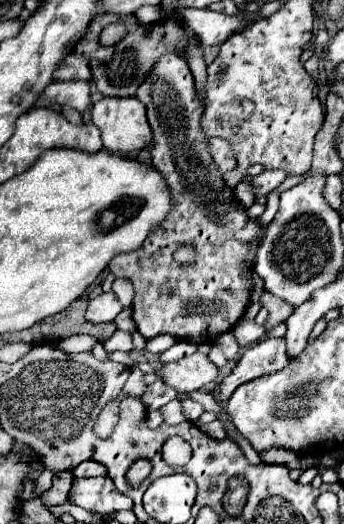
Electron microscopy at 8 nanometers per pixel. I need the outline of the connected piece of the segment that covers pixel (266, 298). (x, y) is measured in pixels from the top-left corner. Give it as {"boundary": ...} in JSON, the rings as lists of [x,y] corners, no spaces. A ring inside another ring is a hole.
{"boundary":[[[267,291],[261,295],[259,301],[261,301],[263,307],[269,309],[269,319],[267,319],[267,323],[265,323],[267,331],[269,331],[271,327],[287,321],[287,317],[293,313],[293,305],[287,305],[283,299],[279,299],[279,297],[275,297],[275,295],[267,293]]]}

